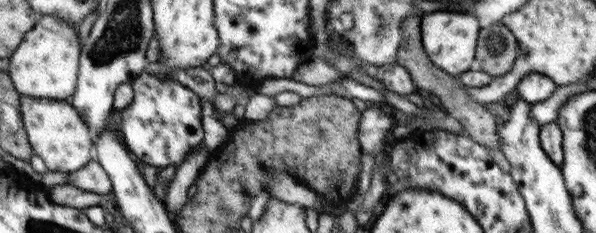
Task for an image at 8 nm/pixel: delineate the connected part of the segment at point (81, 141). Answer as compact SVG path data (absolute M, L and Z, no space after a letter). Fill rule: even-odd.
M20 97L20 117L25 126L27 137L33 154L40 156L47 166L48 172L65 173L76 172L96 159L93 149L95 142L92 132L81 119L71 102L48 100L46 98Z

